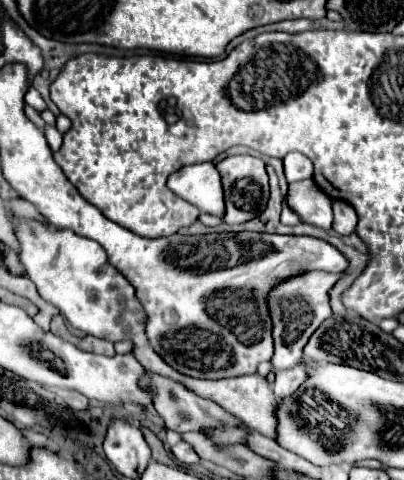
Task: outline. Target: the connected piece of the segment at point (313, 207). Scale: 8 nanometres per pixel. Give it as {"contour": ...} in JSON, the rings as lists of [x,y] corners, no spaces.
{"contour":[[[302,180],[302,182],[296,182],[296,184],[289,184],[288,187],[288,205],[300,216],[306,217],[306,222],[314,224],[314,226],[320,226],[324,230],[330,230],[332,228],[332,204],[330,204],[330,198],[318,190],[314,186],[312,180]]]}

